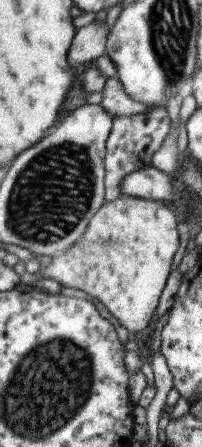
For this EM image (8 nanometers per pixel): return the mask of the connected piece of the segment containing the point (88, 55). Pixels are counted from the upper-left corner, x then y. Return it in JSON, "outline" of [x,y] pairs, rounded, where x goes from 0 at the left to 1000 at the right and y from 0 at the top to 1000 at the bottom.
{"outline":[[[465,49],[366,72],[327,121],[332,139],[361,159],[391,143],[421,143],[515,123],[530,76],[520,54],[480,56]]]}

